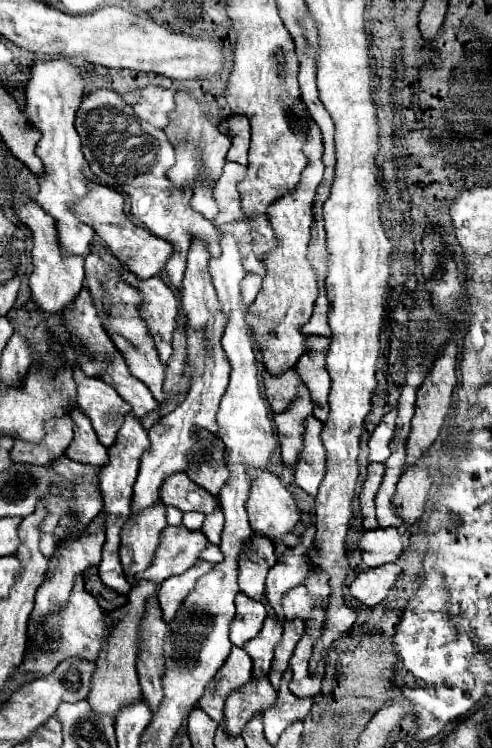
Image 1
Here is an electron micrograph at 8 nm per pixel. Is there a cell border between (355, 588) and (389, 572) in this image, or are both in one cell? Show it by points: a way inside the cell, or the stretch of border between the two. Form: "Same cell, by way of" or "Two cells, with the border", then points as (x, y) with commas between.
Same cell, by way of (373, 585)

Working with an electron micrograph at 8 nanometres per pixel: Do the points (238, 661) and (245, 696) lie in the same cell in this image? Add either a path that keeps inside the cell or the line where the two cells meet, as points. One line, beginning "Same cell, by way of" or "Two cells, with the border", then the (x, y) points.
Two cells, with the border (224, 721), (224, 707), (225, 702), (227, 701), (227, 696), (231, 694), (232, 691), (238, 690), (241, 686), (244, 686), (252, 677)

